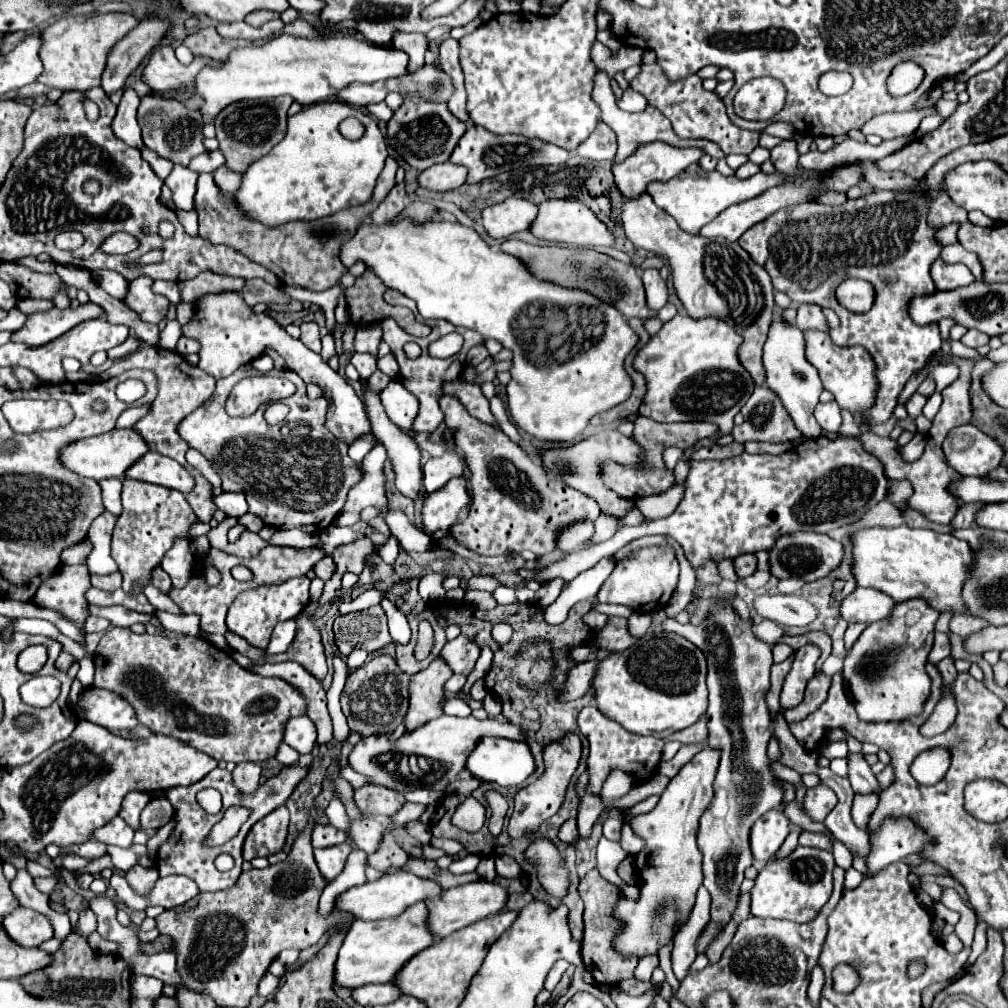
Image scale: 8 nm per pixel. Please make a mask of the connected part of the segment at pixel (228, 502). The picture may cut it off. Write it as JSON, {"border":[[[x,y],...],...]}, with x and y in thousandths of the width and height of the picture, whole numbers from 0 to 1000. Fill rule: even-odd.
{"border":[[[219,489],[213,491],[213,501],[227,513],[239,513],[245,509],[245,497],[241,489]]]}

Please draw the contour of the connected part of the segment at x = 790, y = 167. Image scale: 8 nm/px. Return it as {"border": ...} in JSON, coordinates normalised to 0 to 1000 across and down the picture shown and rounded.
{"border":[[[787,138],[777,140],[775,144],[771,144],[769,148],[765,148],[765,162],[769,164],[773,174],[787,174],[793,166],[793,152],[791,152],[791,144]]]}

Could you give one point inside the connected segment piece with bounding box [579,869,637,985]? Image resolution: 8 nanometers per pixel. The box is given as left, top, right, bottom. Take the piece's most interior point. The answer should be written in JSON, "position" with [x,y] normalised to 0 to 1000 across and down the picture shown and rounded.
{"position":[596,952]}

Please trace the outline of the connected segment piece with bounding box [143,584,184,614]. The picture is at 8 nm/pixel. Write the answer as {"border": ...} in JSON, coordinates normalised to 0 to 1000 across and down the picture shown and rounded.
{"border":[[[151,579],[143,582],[142,589],[156,605],[166,606],[172,609],[183,609],[177,600]]]}

